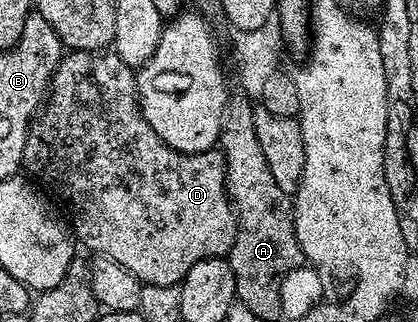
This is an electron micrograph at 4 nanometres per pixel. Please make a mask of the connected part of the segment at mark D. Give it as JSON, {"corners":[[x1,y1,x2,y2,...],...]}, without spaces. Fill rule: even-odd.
{"corners":[[69,50,62,57,50,81,49,93,39,113,29,126,29,135,23,148,23,166,26,171,30,170,28,173,42,187,50,186,69,205,69,210,73,213,71,230,80,245,82,242,87,249,94,250,92,252,94,255,115,260,115,264,123,264,123,268,127,268,127,272,131,272,146,286,151,284,176,286,187,276,187,272,191,272,191,268,195,268,195,264,199,264,199,260,225,258,235,244,237,215,232,202,229,201,229,190,225,187,225,157,217,148,198,154,184,154,163,144,163,140,159,140,159,136,155,136,155,128,151,128,151,124,147,124,141,111,141,105,137,99,137,76,134,67,123,64,123,60,115,52]]}

